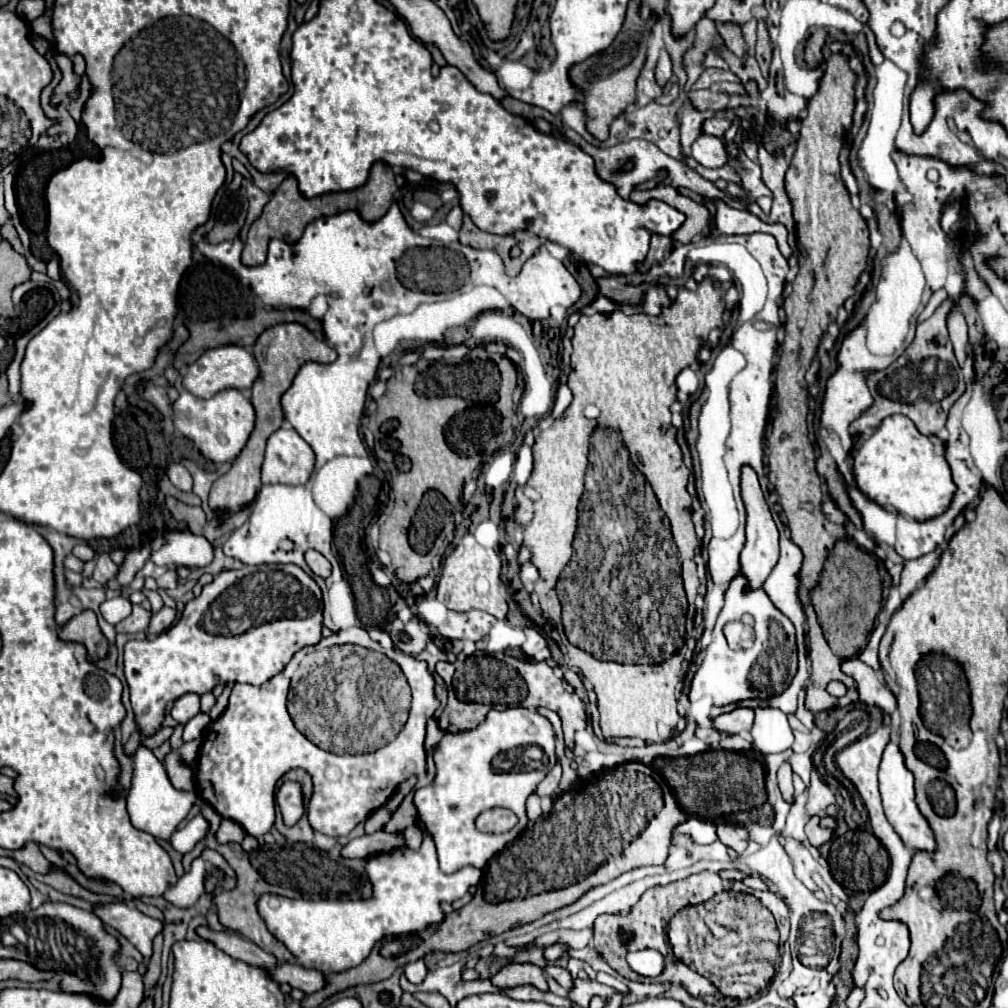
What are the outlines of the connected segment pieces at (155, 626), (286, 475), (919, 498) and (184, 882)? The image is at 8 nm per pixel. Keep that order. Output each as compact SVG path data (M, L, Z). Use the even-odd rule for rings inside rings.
M163 606L161 612L153 614L151 624L149 624L149 634L155 636L155 634L165 632L175 620L177 620L177 610L175 610L175 608L167 608L167 606Z
M281 426L269 440L261 470L263 484L305 484L315 464L313 448L291 426Z
M905 416L885 418L877 432L857 450L853 472L863 494L909 518L931 520L941 516L949 508L957 490L945 456L935 454L933 442Z
M197 858L191 864L191 870L185 872L169 890L163 894L171 904L180 908L189 908L197 902L197 898L205 892L205 880L209 874L207 862Z

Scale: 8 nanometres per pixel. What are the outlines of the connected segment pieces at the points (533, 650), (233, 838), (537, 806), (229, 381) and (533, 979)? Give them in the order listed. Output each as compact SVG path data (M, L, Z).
M525 628L525 642L521 648L529 658L537 658L547 648L547 642L535 628Z
M223 818L221 820L221 826L217 830L217 838L221 844L225 842L241 842L245 838L245 830L241 824L229 820L229 818Z
M531 794L527 799L526 812L528 819L535 821L542 815L541 798L537 794Z
M219 346L213 350L207 350L197 362L187 366L187 372L183 376L183 386L197 398L211 398L221 390L235 388L235 390L249 390L253 382L259 378L259 368L253 360L253 356L241 348L241 346Z
M509 962L507 966L503 966L493 978L491 982L499 988L507 988L507 986L519 986L519 984L533 984L539 990L549 990L547 980L543 976L543 970L531 962Z

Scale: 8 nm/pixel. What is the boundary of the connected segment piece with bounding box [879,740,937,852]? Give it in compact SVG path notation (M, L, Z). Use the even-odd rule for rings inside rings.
M889 742L889 746L885 748L881 766L879 766L879 790L881 790L881 798L883 798L883 808L885 808L885 816L889 820L889 824L895 828L895 832L901 836L901 840L911 848L911 850L925 850L925 852L935 852L937 844L935 844L935 836L933 830L929 828L927 820L923 818L923 814L919 812L917 804L915 804L915 788L913 788L913 774L907 770L903 758L901 758L901 750L897 746L897 742Z

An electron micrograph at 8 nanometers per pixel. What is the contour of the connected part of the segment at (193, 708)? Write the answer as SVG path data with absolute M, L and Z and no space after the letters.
M185 694L185 696L181 696L173 704L173 708L171 708L171 716L179 724L187 724L197 714L199 714L199 696L197 694Z

